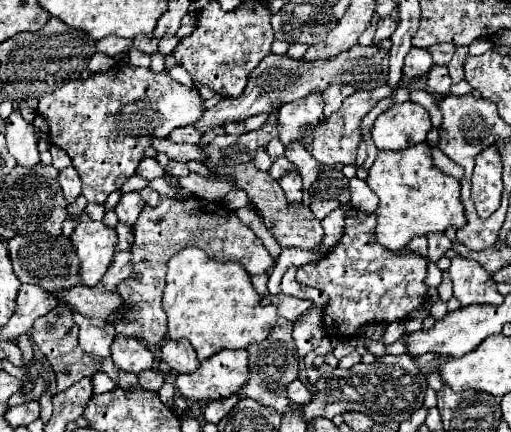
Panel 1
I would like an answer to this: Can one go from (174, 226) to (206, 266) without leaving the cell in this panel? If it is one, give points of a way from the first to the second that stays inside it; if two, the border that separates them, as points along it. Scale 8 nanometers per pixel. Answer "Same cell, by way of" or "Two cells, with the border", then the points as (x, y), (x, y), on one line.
Two cells, with the border (163, 300), (168, 263), (174, 255), (179, 254), (186, 247), (196, 246), (207, 251), (213, 258), (241, 263), (251, 276)

